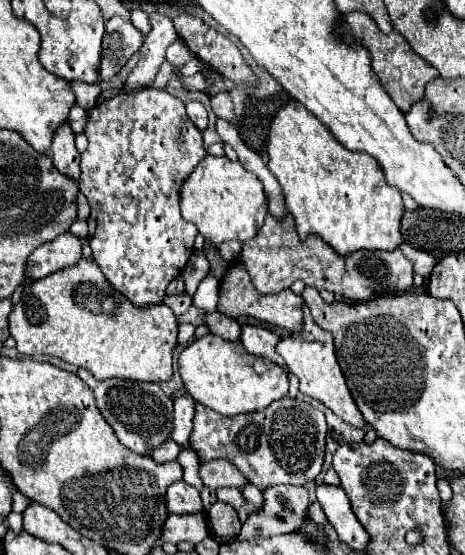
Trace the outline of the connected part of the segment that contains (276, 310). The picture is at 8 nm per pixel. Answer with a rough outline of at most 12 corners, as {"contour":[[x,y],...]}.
{"contour":[[238,261],[220,283],[218,311],[302,333],[302,297],[262,295]]}

